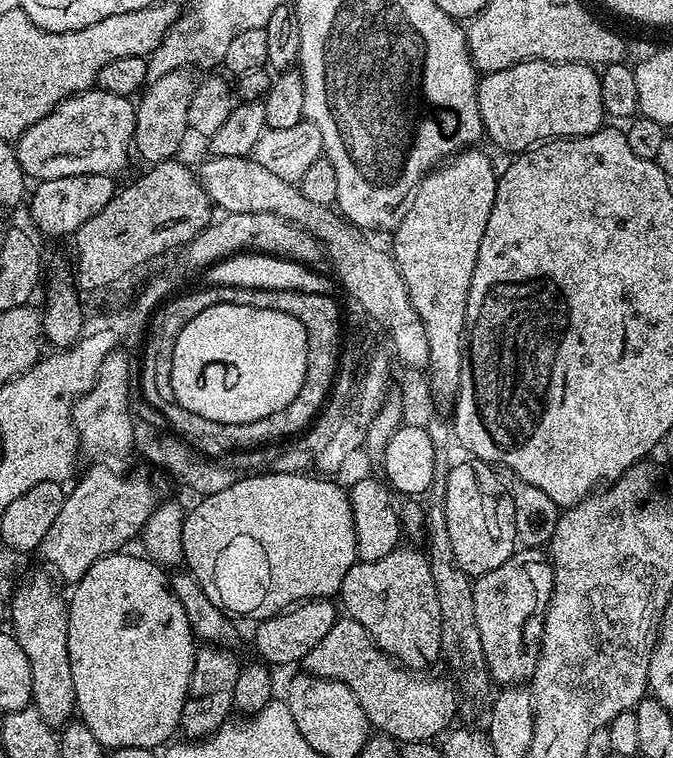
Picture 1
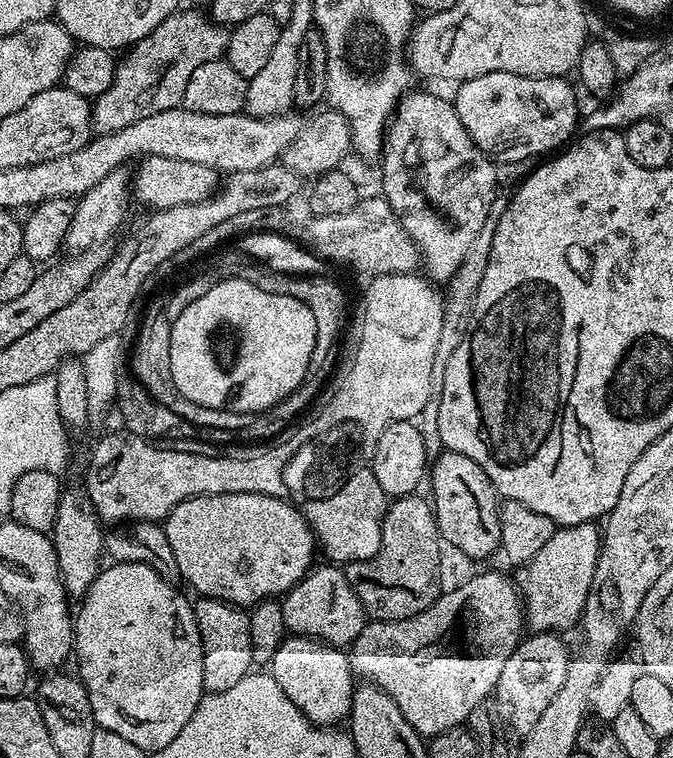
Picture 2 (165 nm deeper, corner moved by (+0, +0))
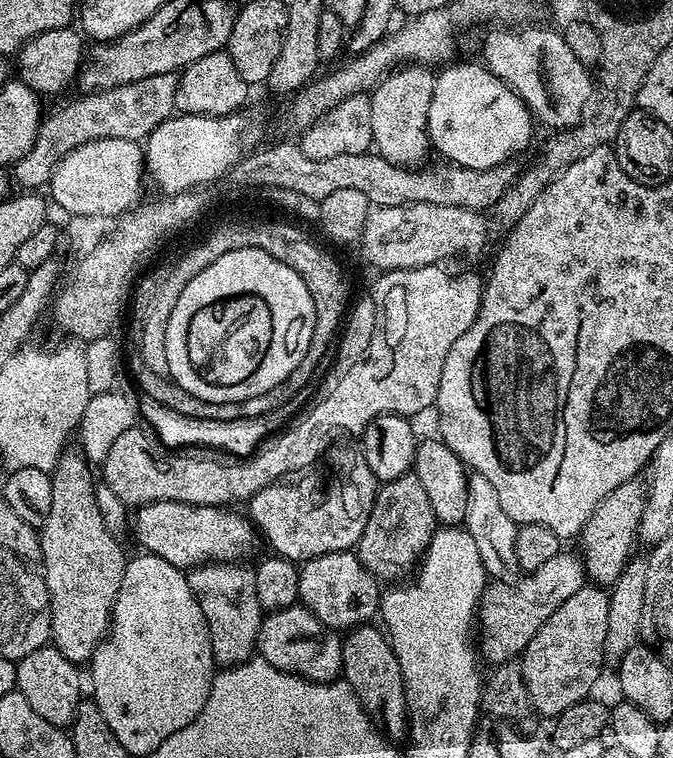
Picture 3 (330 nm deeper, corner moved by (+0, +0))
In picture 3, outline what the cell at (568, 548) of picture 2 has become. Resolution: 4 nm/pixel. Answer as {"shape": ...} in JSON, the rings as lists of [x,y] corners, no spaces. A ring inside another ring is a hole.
{"shape":[[[639,476],[627,480],[612,490],[587,520],[580,535],[580,548],[584,553],[585,573],[593,583],[608,588],[619,578],[631,557],[630,548],[636,542],[646,500],[645,479]]]}

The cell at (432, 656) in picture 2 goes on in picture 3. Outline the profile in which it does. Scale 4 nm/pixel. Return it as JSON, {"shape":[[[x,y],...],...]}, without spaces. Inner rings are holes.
{"shape":[[[562,550],[558,554],[554,554],[554,558],[550,558],[550,562],[538,566],[536,572],[529,572],[519,578],[521,580],[517,582],[516,588],[512,582],[489,583],[480,599],[478,628],[481,633],[484,631],[484,637],[481,640],[479,637],[478,648],[483,659],[487,663],[489,660],[489,665],[492,666],[504,664],[507,660],[516,660],[523,653],[525,646],[530,642],[530,638],[534,638],[534,634],[542,626],[542,622],[546,622],[546,618],[550,618],[550,614],[554,614],[554,610],[558,610],[558,606],[562,606],[562,602],[566,602],[566,598],[570,598],[570,594],[578,594],[578,590],[585,587],[585,561],[579,551]]]}

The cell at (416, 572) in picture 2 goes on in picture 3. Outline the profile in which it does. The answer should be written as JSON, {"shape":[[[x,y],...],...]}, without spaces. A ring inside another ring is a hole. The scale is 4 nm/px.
{"shape":[[[407,472],[393,480],[383,481],[377,487],[370,518],[366,518],[366,530],[362,530],[362,538],[354,551],[359,556],[362,566],[366,566],[366,570],[371,576],[376,577],[377,581],[400,582],[417,567],[418,561],[422,553],[427,550],[428,544],[432,541],[432,534],[437,527],[438,521],[430,506],[430,498],[426,498],[426,490],[422,490],[422,482],[415,472]]]}

